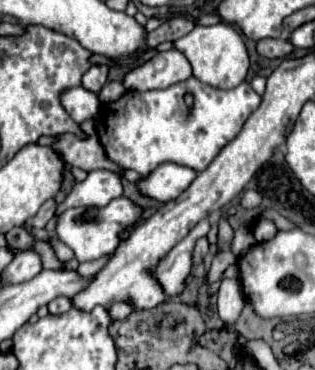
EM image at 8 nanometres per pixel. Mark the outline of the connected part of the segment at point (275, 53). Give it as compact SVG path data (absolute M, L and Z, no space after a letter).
M265 38L265 40L259 40L257 42L257 52L259 56L263 58L269 58L269 60L275 60L275 58L285 58L287 54L291 54L295 48L291 46L289 40L283 40L283 38Z

